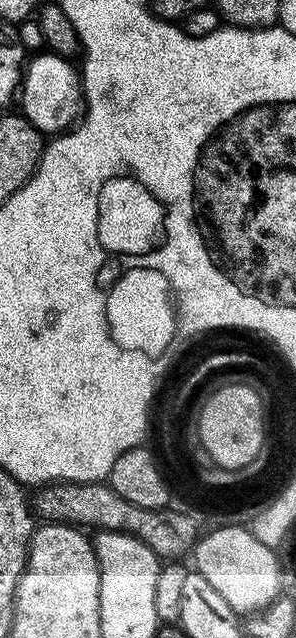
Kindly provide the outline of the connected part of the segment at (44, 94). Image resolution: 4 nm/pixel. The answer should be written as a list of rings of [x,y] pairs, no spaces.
[[[42,52],[35,59],[26,63],[21,83],[21,102],[23,98],[23,109],[21,114],[32,123],[44,136],[58,136],[74,127],[83,116],[85,103],[83,100],[83,88],[81,85],[81,74],[78,69],[71,67],[72,63],[59,54]]]

